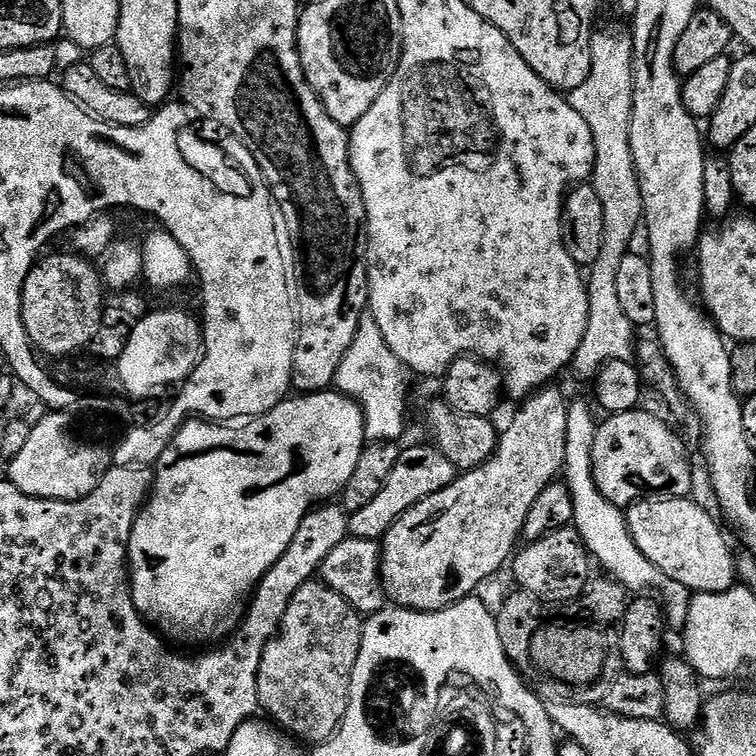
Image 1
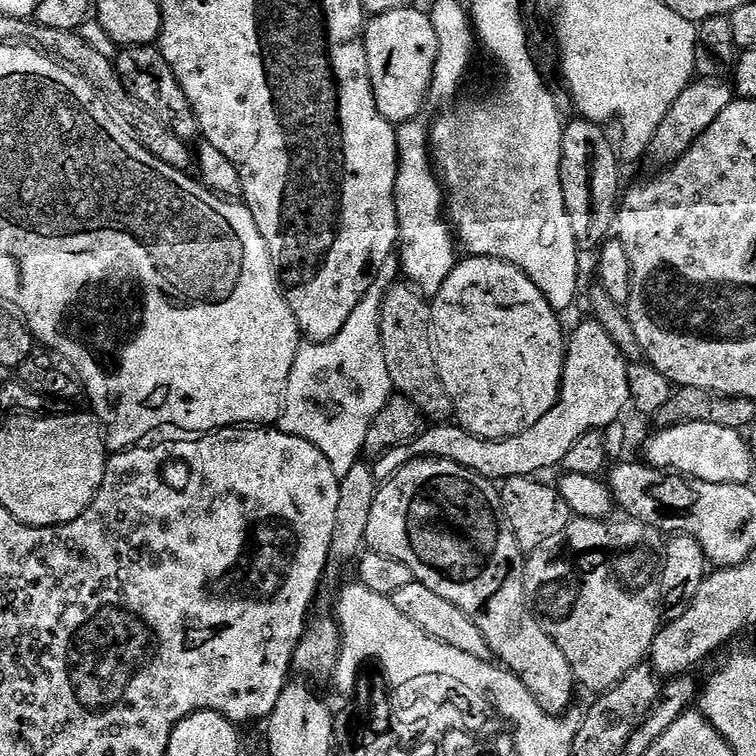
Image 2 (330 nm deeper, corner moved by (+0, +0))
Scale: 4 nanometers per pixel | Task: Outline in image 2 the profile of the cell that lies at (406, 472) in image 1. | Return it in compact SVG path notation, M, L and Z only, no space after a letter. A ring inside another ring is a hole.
M585 318L573 332L571 329L566 340L560 397L542 419L534 422L534 426L504 440L483 440L455 422L440 422L421 432L417 440L394 446L394 450L386 450L386 454L375 457L372 464L374 478L377 482L390 480L407 464L425 458L452 460L493 482L503 482L512 476L535 477L543 468L563 465L566 453L573 448L574 442L578 442L578 438L582 438L582 434L609 428L621 419L624 407L629 407L632 398L628 381L629 363L628 357L614 346L614 338L602 330L600 323Z

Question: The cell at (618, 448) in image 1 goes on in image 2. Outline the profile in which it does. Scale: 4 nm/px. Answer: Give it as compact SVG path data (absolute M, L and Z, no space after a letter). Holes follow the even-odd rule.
M686 422L653 433L644 444L643 459L661 473L690 476L715 484L748 484L751 481L752 452L737 429L710 422Z

